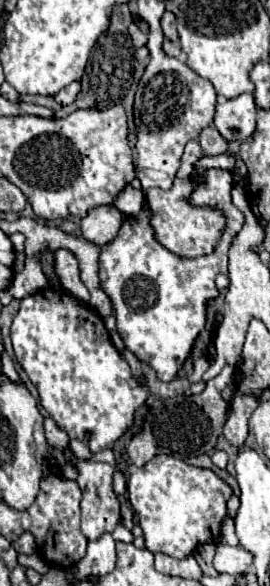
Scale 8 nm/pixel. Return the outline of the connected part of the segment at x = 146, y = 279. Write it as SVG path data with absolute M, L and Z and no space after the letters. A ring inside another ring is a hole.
M206 169L202 181L188 195L188 203L206 209L218 209L226 217L224 233L216 249L204 257L176 257L156 241L150 225L148 205L140 213L126 217L118 235L102 245L100 251L100 287L110 297L116 311L116 325L124 345L144 363L148 363L160 381L172 381L186 361L194 339L206 323L206 305L218 297L214 277L228 269L228 249L234 235L244 225L244 215L230 201L232 175L226 169Z

